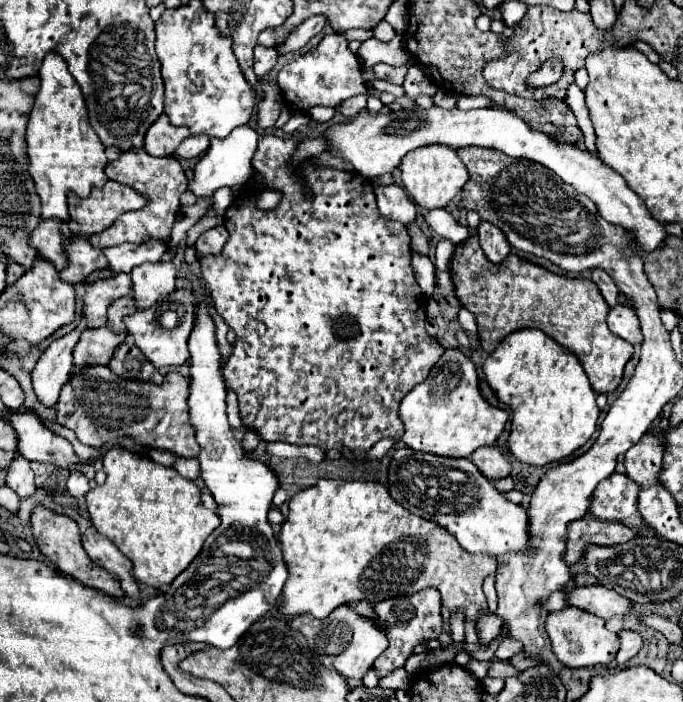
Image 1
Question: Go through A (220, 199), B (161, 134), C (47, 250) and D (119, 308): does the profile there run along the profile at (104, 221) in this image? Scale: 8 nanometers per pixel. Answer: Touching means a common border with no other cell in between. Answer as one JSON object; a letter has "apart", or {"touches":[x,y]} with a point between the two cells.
{"A":"apart","B":"apart","C":{"touches":[68,227]},"D":"apart"}

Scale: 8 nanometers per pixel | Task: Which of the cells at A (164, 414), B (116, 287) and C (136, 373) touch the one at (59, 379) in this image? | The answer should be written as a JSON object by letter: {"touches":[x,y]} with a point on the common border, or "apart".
{"A":{"touches":[60,389]},"B":{"touches":[85,320]},"C":"apart"}

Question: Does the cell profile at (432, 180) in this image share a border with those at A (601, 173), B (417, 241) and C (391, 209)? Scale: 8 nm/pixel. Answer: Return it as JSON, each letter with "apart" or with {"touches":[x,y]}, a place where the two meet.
{"A":{"touches":[427,145]},"B":"apart","C":{"touches":[410,197]}}

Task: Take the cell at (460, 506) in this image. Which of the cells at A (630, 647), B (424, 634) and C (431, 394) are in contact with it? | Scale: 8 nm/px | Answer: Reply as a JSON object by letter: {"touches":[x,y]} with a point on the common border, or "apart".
{"A":"apart","B":"apart","C":{"touches":[433,453]}}

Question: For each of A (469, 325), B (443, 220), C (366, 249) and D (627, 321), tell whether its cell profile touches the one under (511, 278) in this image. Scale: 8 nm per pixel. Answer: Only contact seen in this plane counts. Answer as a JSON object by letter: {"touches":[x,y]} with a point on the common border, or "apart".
{"A":{"touches":[473,316]},"B":{"touches":[463,240]},"C":"apart","D":{"touches":[616,333]}}

